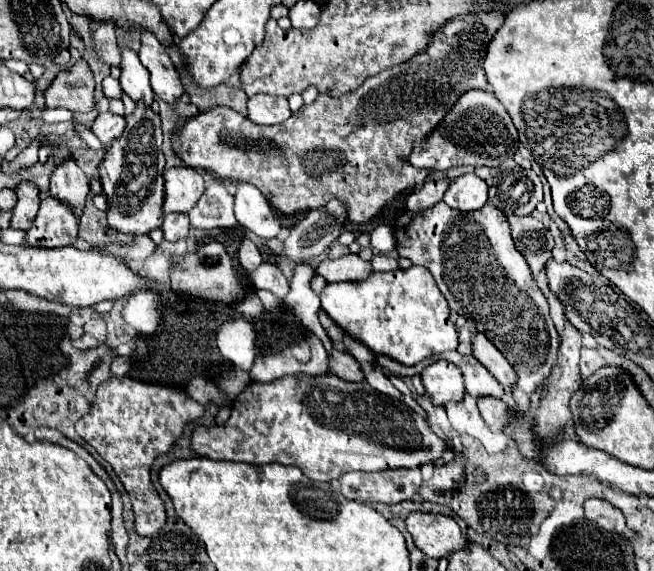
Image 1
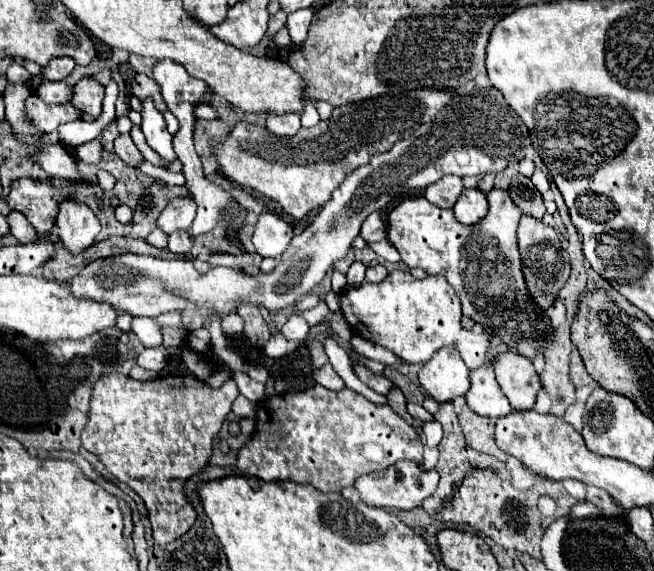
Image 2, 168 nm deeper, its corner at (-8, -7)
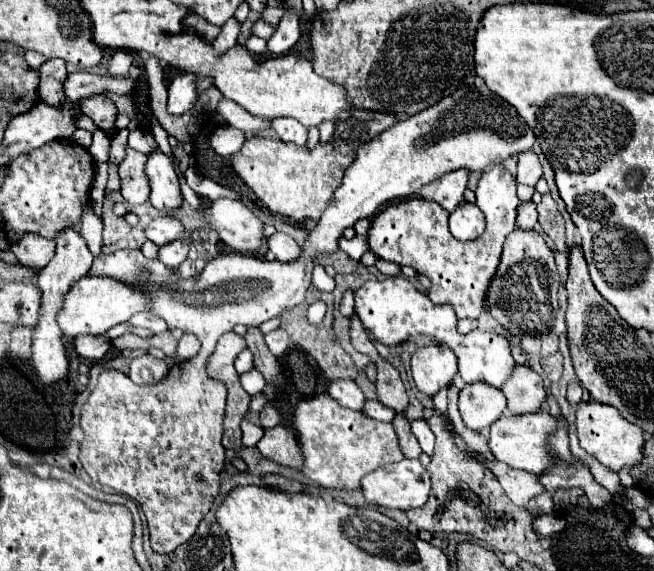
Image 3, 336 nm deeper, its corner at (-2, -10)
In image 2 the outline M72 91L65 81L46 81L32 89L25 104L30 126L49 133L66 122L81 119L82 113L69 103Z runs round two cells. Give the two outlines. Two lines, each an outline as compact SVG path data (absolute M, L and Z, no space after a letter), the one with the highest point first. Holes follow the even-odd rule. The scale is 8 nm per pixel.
M46 81L32 89L31 94L38 96L47 105L66 104L71 99L72 91L65 81Z
M30 95L25 104L25 117L31 127L42 133L53 132L58 126L79 120L82 113L70 104L47 105L38 96Z

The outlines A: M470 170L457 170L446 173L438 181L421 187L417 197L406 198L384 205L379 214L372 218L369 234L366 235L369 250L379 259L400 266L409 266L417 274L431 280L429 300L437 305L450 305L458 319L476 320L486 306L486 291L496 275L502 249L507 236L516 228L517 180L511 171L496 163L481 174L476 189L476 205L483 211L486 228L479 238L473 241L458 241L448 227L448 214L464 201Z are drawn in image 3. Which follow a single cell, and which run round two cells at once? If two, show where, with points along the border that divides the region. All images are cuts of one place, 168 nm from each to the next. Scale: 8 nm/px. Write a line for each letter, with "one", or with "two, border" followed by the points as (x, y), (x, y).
A: two, border (417, 197), (437, 202), (448, 213)

